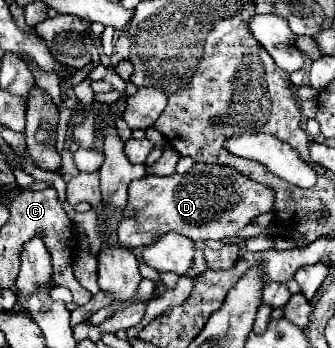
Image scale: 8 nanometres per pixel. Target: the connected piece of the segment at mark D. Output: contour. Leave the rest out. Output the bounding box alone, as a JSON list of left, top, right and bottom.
[118,163,274,249]

